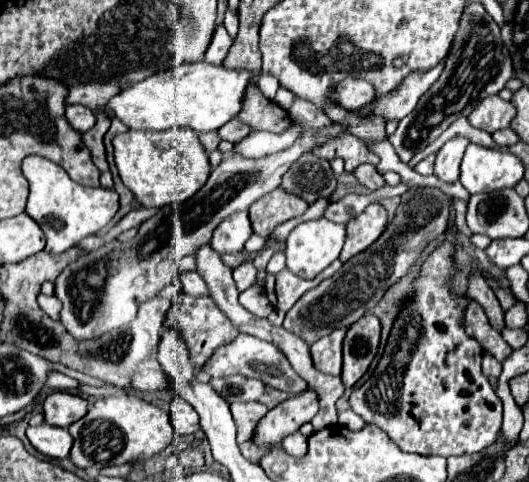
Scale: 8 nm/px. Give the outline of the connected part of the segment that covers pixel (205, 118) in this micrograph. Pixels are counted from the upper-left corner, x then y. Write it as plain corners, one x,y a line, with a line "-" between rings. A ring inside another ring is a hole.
202,56
198,62
176,64
176,67
132,84
114,96
108,106
114,110
116,118
120,118
132,130
168,130
188,126
200,134
220,130
226,122
236,118
242,110
244,92
250,84
258,86
268,100
274,100
280,86
278,78
266,72
260,72
258,80
254,80
254,72
228,70
224,66
208,64

